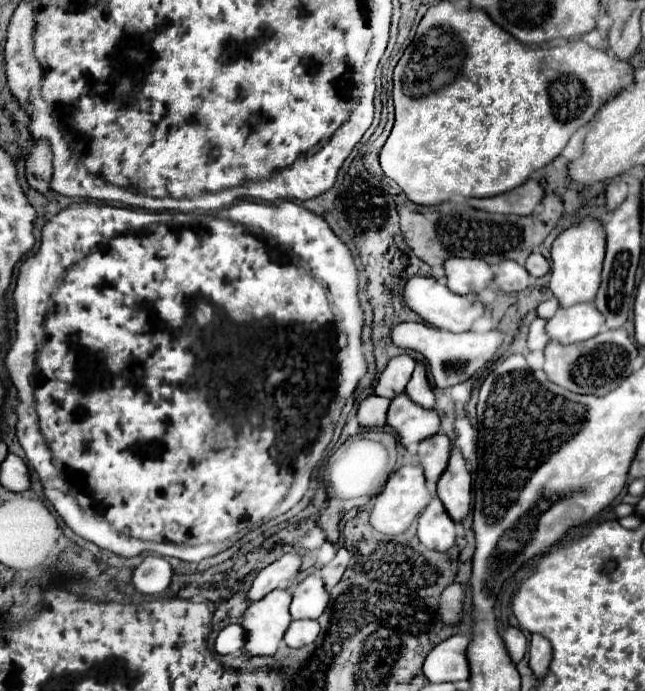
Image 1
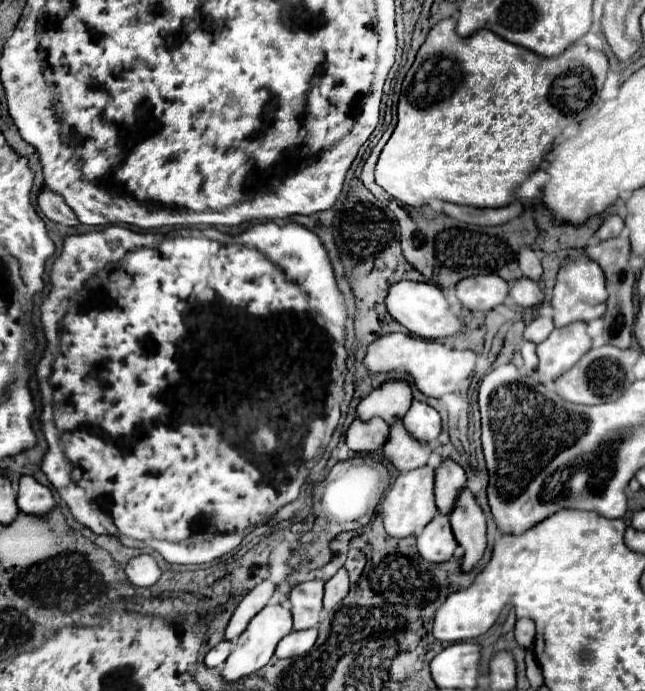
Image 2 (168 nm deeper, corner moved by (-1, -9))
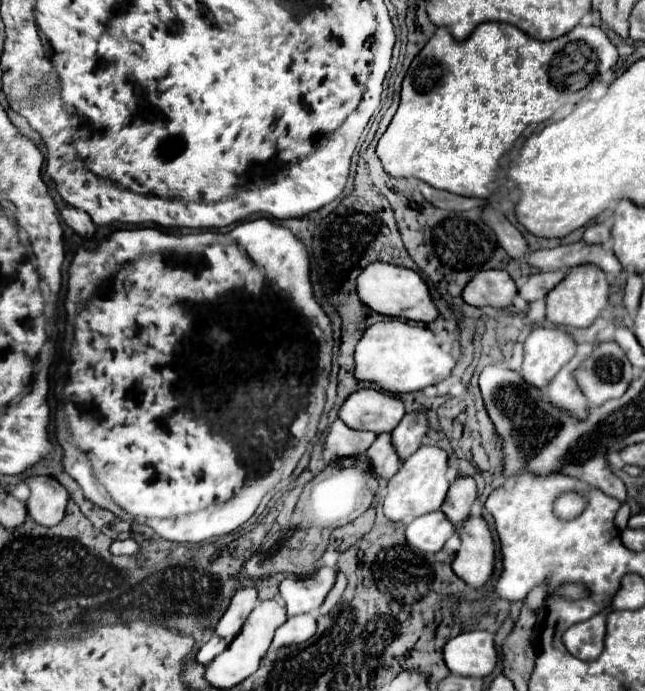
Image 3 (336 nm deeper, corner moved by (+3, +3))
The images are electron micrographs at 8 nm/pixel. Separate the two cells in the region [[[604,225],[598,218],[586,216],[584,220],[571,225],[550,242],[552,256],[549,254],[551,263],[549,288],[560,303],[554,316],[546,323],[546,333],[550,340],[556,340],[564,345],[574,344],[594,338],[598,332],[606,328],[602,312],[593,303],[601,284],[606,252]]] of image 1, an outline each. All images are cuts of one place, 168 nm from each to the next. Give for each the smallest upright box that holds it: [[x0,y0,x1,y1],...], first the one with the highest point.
[[549,216,606,307],[546,302,606,344]]

